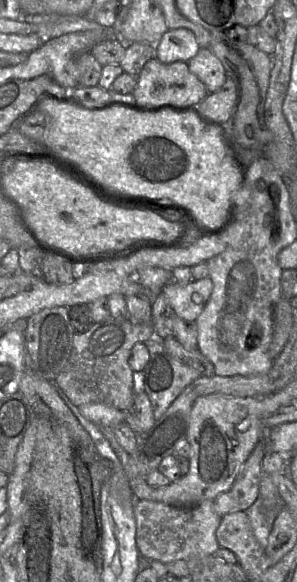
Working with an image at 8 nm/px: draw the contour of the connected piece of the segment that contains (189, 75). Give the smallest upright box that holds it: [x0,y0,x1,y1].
[132,59,209,109]

